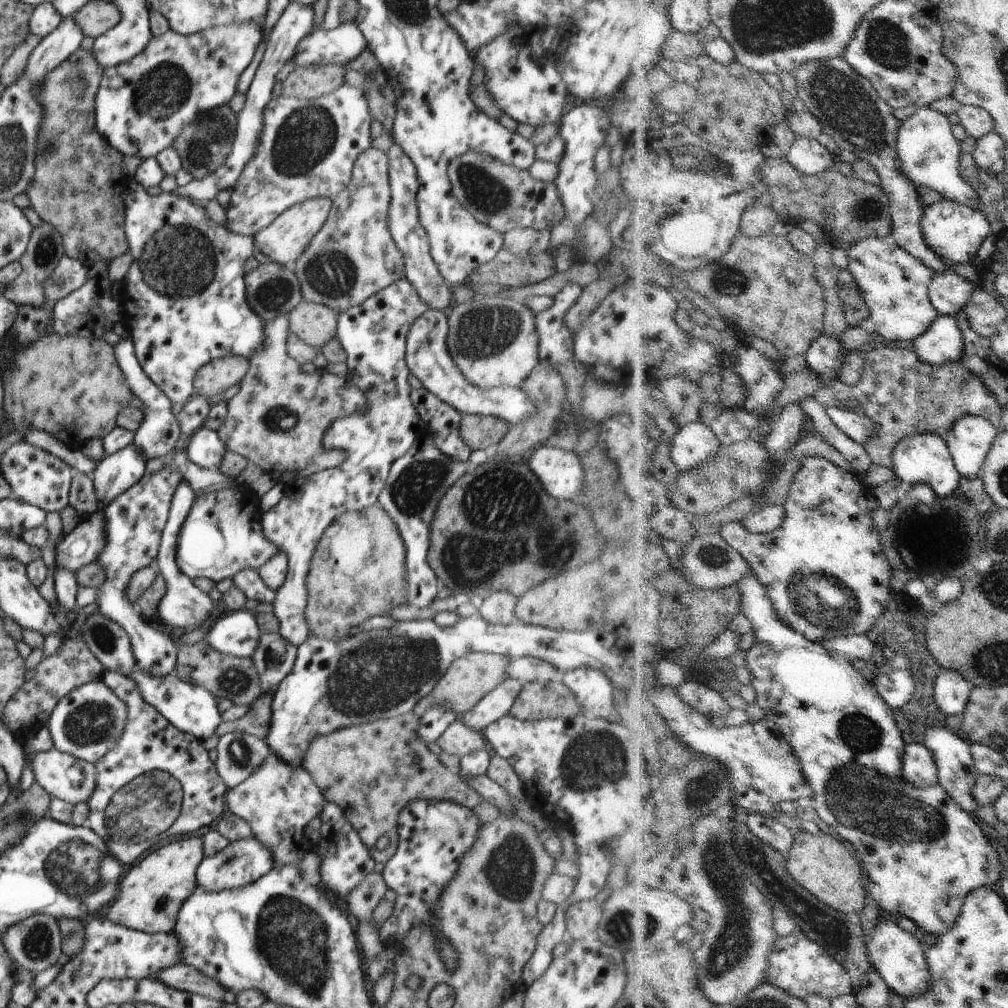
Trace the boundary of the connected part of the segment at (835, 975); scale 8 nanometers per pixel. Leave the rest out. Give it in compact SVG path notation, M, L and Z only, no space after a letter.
M804 930L782 937L771 954L769 982L803 999L821 994L834 1000L844 995L856 994L853 976L829 950L811 939Z

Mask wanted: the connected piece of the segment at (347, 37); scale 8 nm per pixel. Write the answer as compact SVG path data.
M355 22L340 23L333 30L320 30L306 35L291 59L297 66L342 65L348 67L363 50L367 42Z

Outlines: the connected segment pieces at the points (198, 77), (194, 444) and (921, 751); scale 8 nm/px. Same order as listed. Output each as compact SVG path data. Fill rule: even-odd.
M232 23L226 26L220 25L208 30L198 31L191 35L181 35L180 33L169 29L164 34L153 36L148 41L146 48L128 62L123 62L115 67L104 68L95 98L96 130L111 147L114 147L124 156L138 156L142 161L150 157L155 157L157 154L160 154L162 150L172 145L176 140L176 137L183 131L183 128L188 126L191 122L194 122L198 116L201 116L207 110L217 109L225 104L229 104L236 92L236 84L238 84L240 74L242 74L242 72L248 68L250 62L252 62L254 52L256 52L256 48L262 40L264 40L262 25L259 23Z
M202 426L189 439L186 454L194 464L215 470L221 465L223 454L228 448L216 431Z
M912 743L904 757L905 779L908 782L925 789L939 783L936 753L926 743Z

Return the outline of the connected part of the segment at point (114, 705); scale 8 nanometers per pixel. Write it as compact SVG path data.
M102 678L80 685L63 696L47 722L54 748L95 765L122 736L127 706L112 692Z

